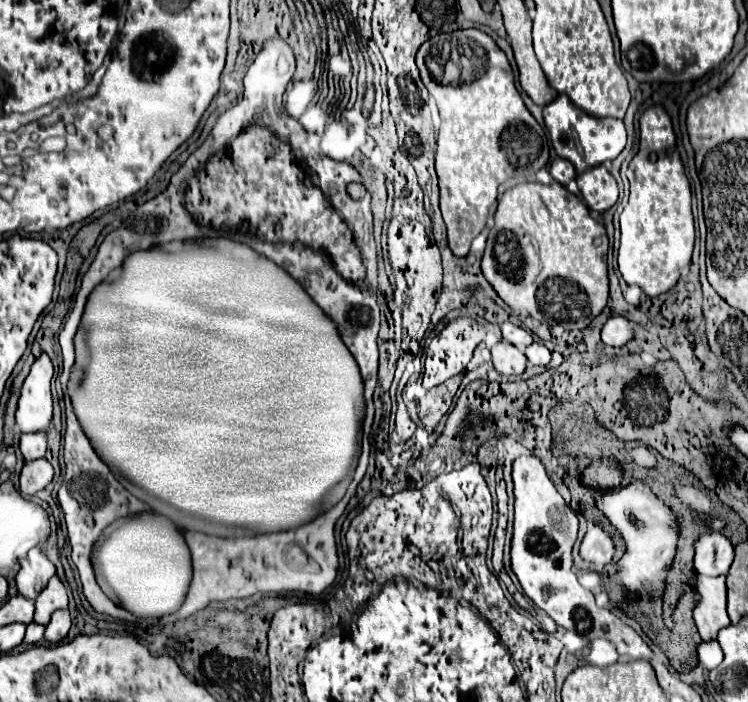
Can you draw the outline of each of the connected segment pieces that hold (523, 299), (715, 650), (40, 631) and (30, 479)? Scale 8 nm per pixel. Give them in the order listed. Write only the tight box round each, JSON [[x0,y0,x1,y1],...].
[[482,167,608,329],[696,639,724,669],[26,621,46,643],[20,457,54,495]]

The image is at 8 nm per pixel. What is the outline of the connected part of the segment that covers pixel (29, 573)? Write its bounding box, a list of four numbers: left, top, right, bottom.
[16,547,56,599]

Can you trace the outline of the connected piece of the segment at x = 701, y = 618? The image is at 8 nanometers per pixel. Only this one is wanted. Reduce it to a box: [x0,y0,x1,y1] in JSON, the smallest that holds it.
[694,575,730,639]

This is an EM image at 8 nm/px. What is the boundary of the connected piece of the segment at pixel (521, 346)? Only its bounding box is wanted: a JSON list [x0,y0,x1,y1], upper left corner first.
[502,323,533,355]

